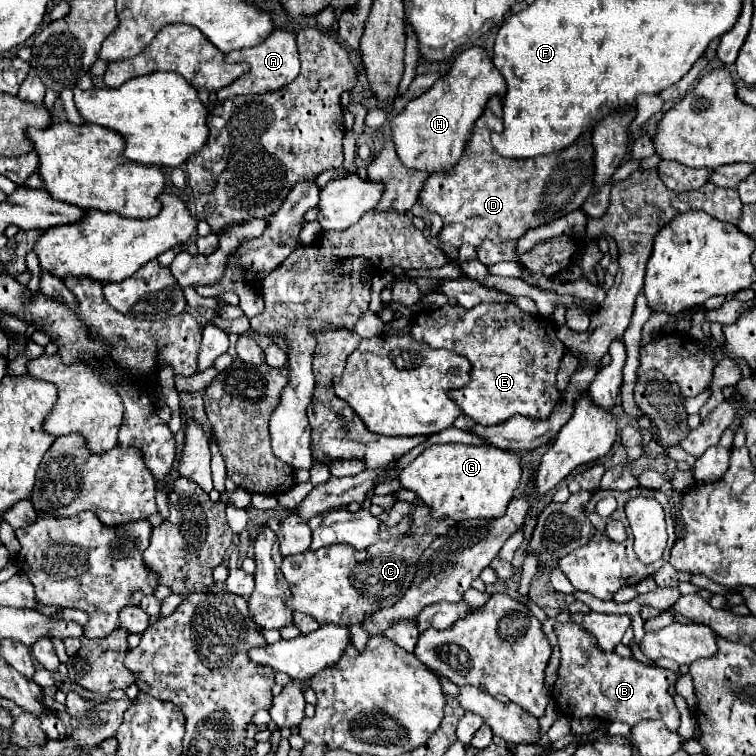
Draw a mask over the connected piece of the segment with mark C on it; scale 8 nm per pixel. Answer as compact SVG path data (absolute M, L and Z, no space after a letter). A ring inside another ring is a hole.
M395 502L387 516L387 524L397 524L405 514L411 516L413 534L401 540L377 542L363 552L357 552L349 544L333 544L319 550L307 550L297 556L287 556L281 564L283 576L289 582L291 596L285 604L291 610L313 616L319 624L337 622L337 626L349 626L361 622L365 614L373 614L379 608L393 606L409 588L421 552L437 538L443 536L451 520L435 520L429 516L429 508L413 506L409 502Z

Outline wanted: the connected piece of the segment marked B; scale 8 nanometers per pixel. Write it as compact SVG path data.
M555 624L561 648L559 676L551 688L551 696L565 718L591 716L597 720L625 722L629 726L639 720L663 720L669 730L679 728L679 712L667 692L671 674L665 668L643 664L635 658L621 658L615 652L601 652L593 644L593 636L577 624Z

